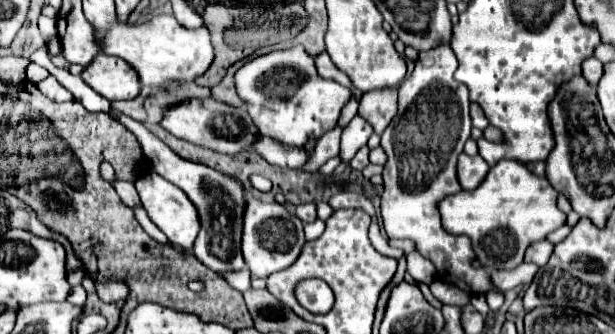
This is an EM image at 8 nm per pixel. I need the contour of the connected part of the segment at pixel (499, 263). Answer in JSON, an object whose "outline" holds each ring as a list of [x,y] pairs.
{"outline":[[[500,160],[472,192],[458,192],[440,204],[442,224],[450,234],[466,234],[472,240],[476,258],[484,268],[510,270],[524,258],[524,250],[544,240],[546,234],[566,224],[566,214],[556,206],[558,192],[542,176],[532,174],[524,164]]]}

